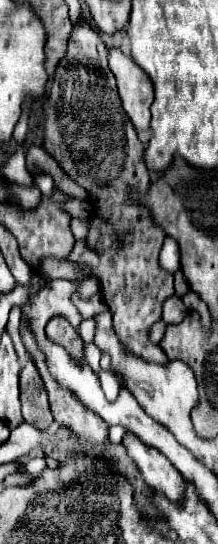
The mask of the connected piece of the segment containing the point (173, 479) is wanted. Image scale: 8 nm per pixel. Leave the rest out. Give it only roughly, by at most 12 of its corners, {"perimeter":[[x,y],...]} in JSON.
{"perimeter":[[134,433],[122,445],[144,481],[182,507],[184,479]]}

